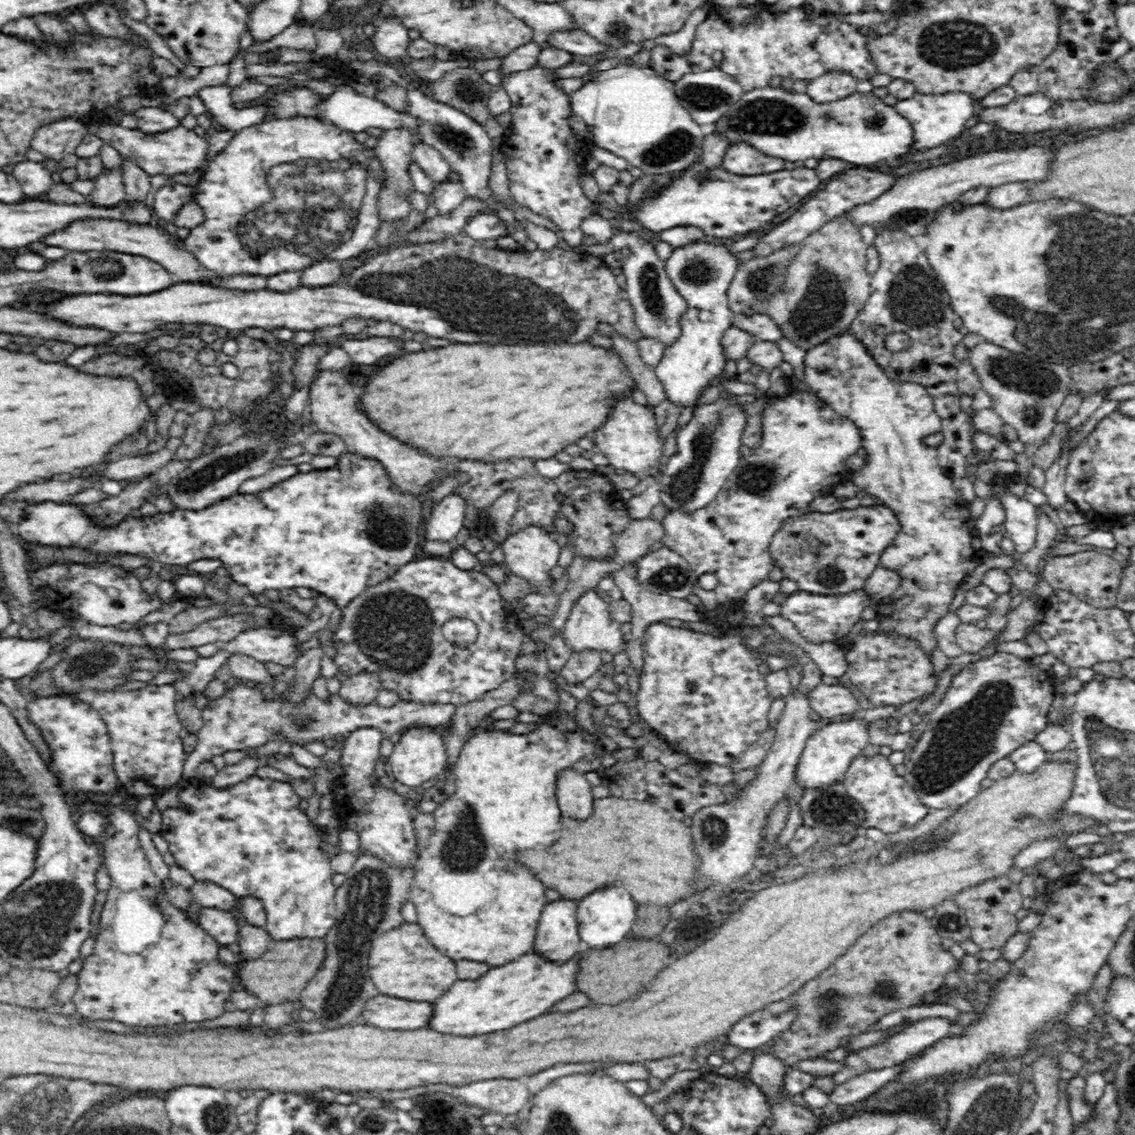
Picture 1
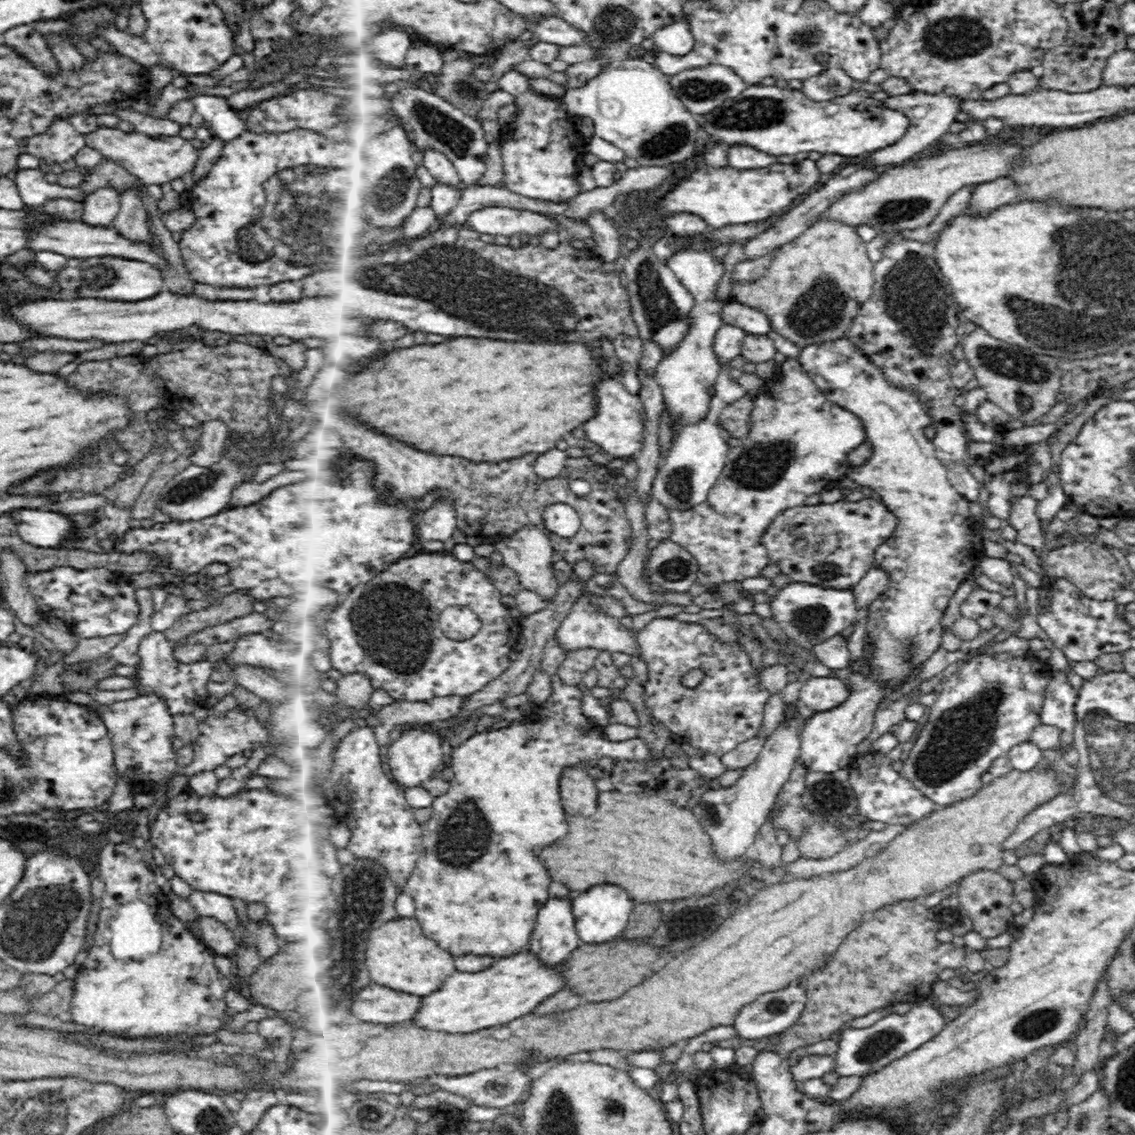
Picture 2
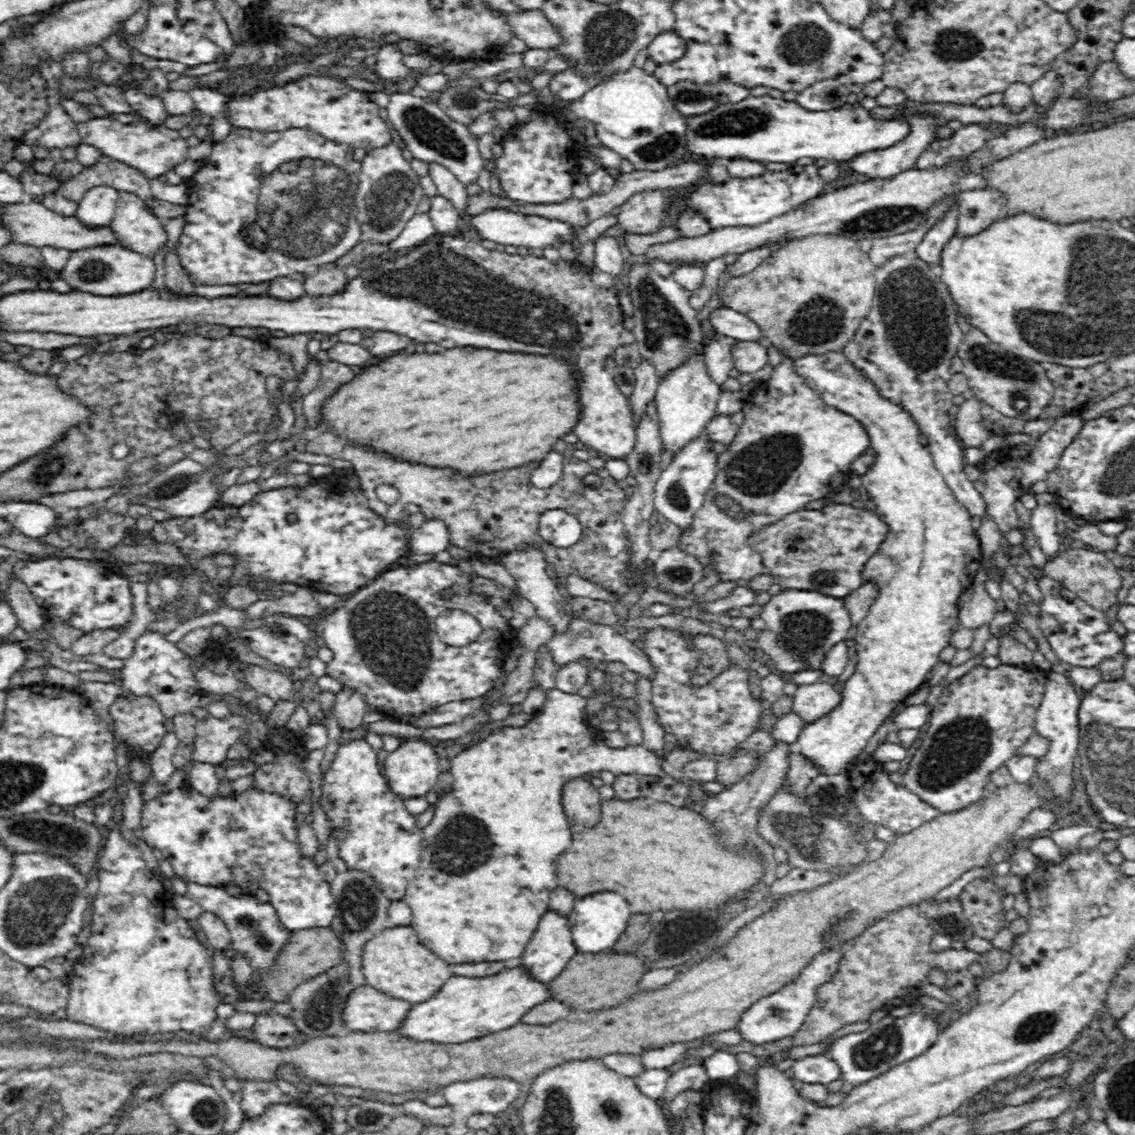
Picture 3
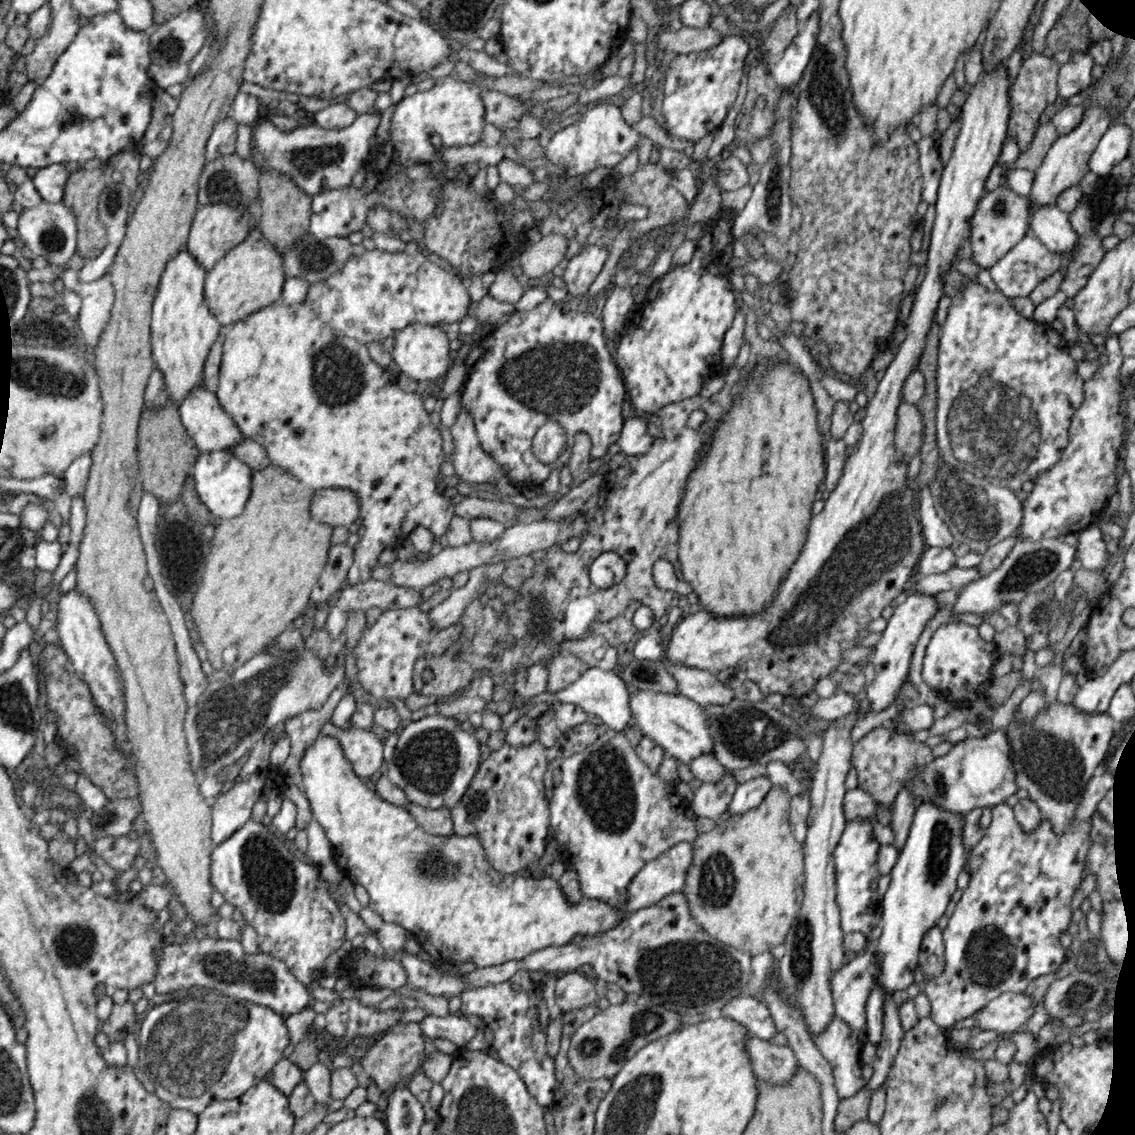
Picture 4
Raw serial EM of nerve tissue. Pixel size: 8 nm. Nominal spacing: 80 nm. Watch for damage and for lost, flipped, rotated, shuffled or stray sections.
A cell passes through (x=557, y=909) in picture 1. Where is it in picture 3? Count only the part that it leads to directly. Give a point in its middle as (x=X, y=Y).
(x=552, y=948)

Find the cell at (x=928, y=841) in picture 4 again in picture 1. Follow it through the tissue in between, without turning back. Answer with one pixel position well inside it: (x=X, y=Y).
(x=861, y=129)

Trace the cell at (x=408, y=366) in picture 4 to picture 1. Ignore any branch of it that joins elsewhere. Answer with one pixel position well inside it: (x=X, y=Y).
(x=420, y=755)

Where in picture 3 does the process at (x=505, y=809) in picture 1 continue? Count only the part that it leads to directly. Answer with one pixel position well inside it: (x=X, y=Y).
(x=484, y=879)

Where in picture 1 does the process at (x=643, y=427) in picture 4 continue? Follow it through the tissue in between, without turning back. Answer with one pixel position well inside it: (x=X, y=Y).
(x=445, y=520)

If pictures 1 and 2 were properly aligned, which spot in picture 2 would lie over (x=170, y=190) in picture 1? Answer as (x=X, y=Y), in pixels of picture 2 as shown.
(x=170, y=197)

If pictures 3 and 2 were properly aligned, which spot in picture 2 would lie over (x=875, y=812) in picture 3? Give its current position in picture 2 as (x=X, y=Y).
(x=875, y=805)

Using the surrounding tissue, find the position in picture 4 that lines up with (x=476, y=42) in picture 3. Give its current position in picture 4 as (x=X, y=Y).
(x=1095, y=648)

